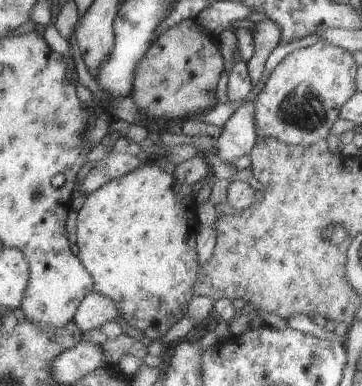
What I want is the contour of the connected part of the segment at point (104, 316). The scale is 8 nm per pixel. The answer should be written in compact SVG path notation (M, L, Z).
M92 292L78 305L73 321L82 332L86 332L114 321L117 316L121 315L112 299Z

